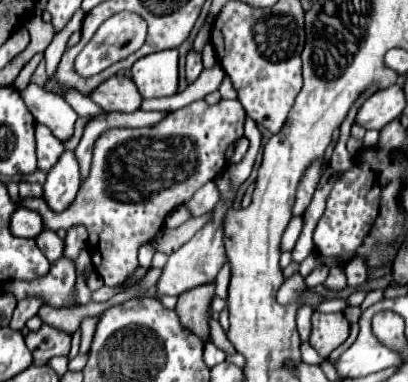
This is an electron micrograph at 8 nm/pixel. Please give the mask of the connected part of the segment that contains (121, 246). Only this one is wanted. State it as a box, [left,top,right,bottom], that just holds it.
[22,100,244,286]

